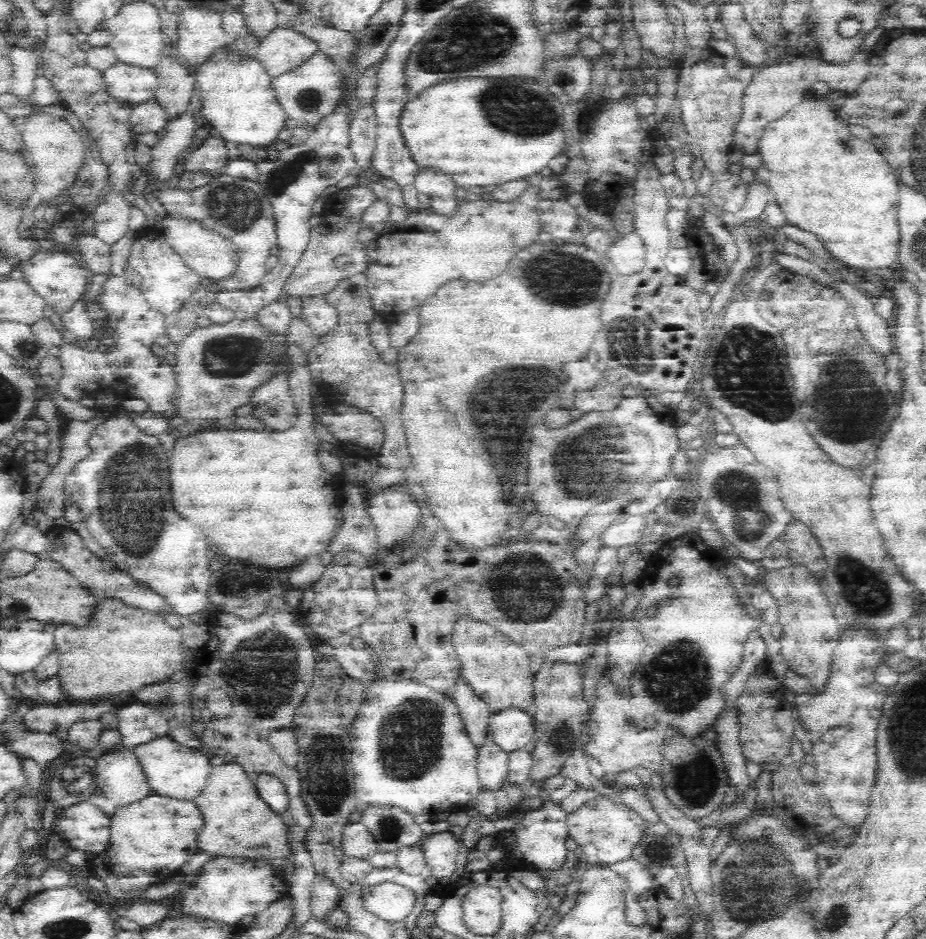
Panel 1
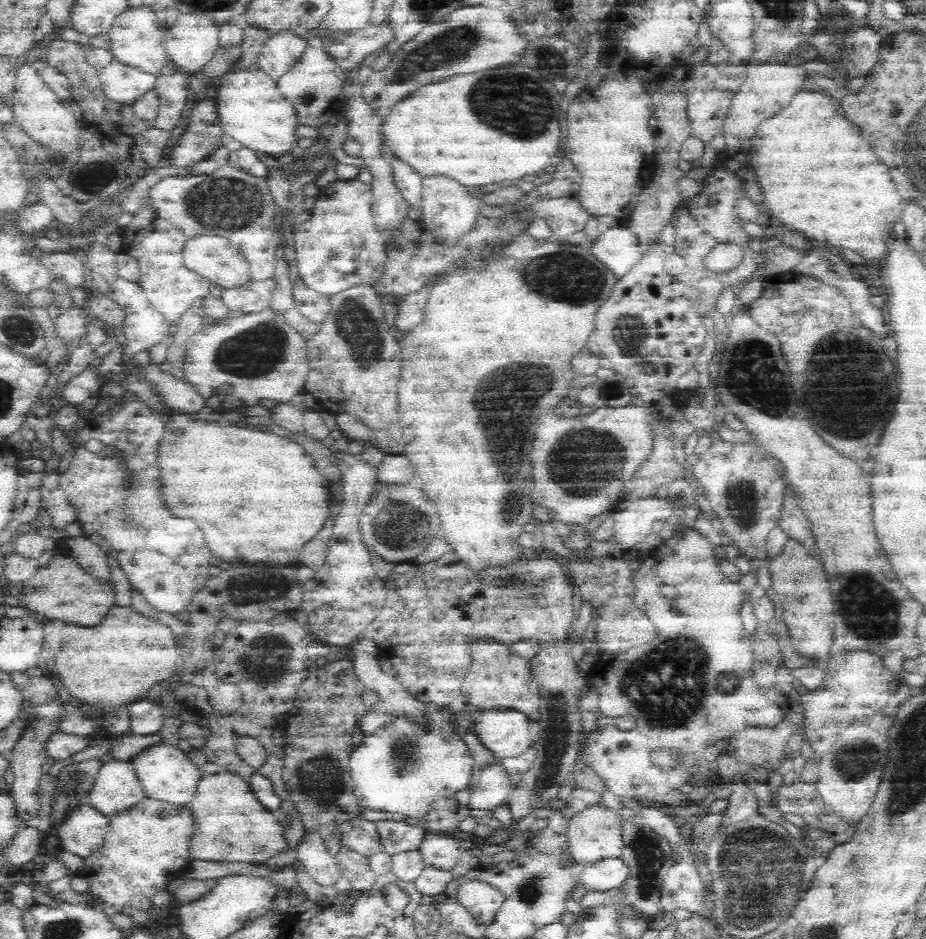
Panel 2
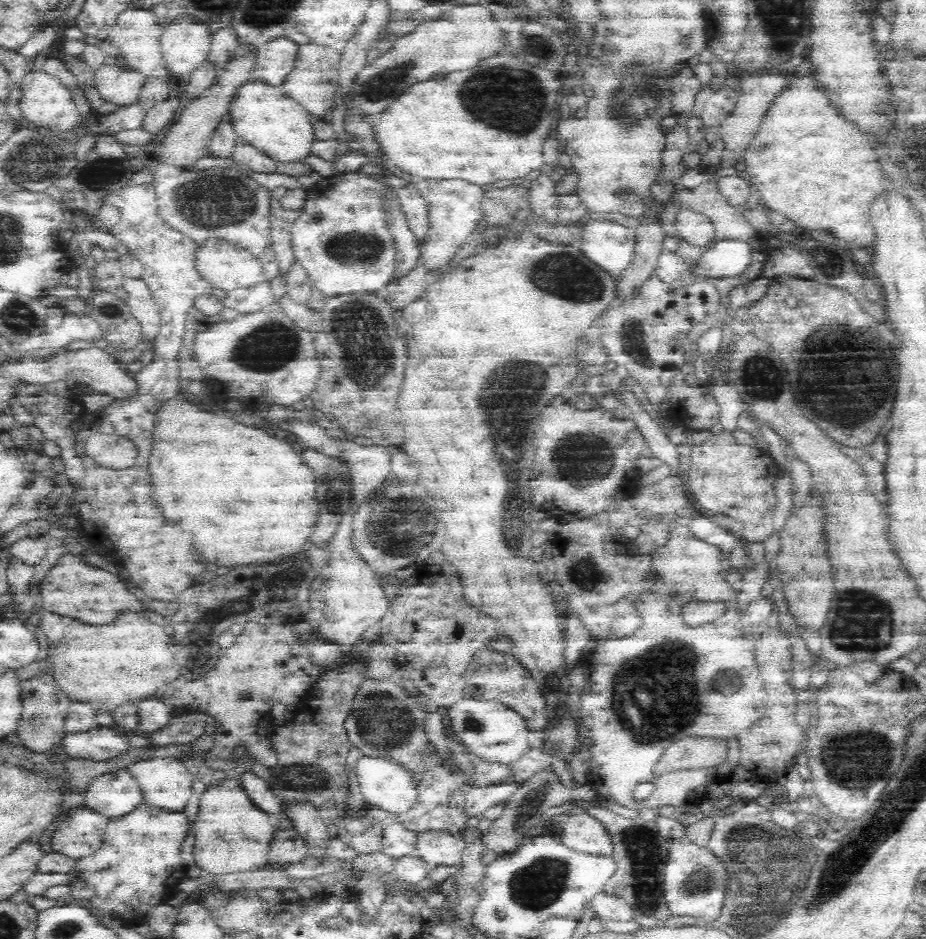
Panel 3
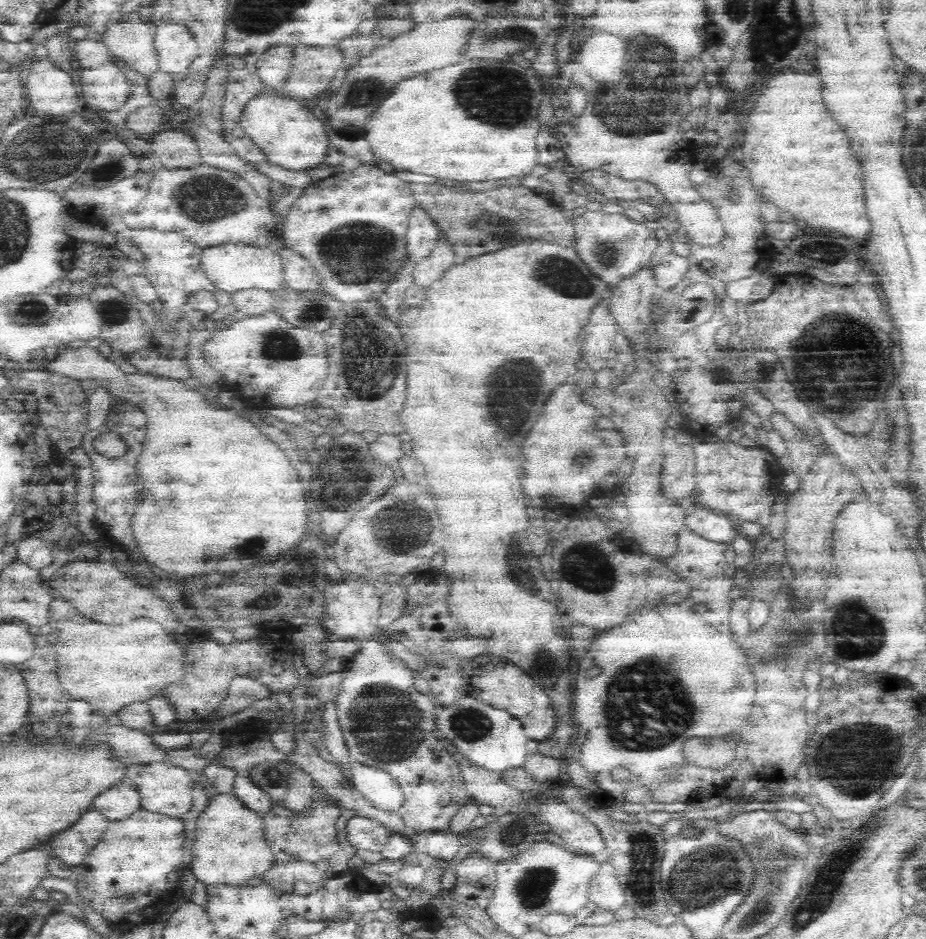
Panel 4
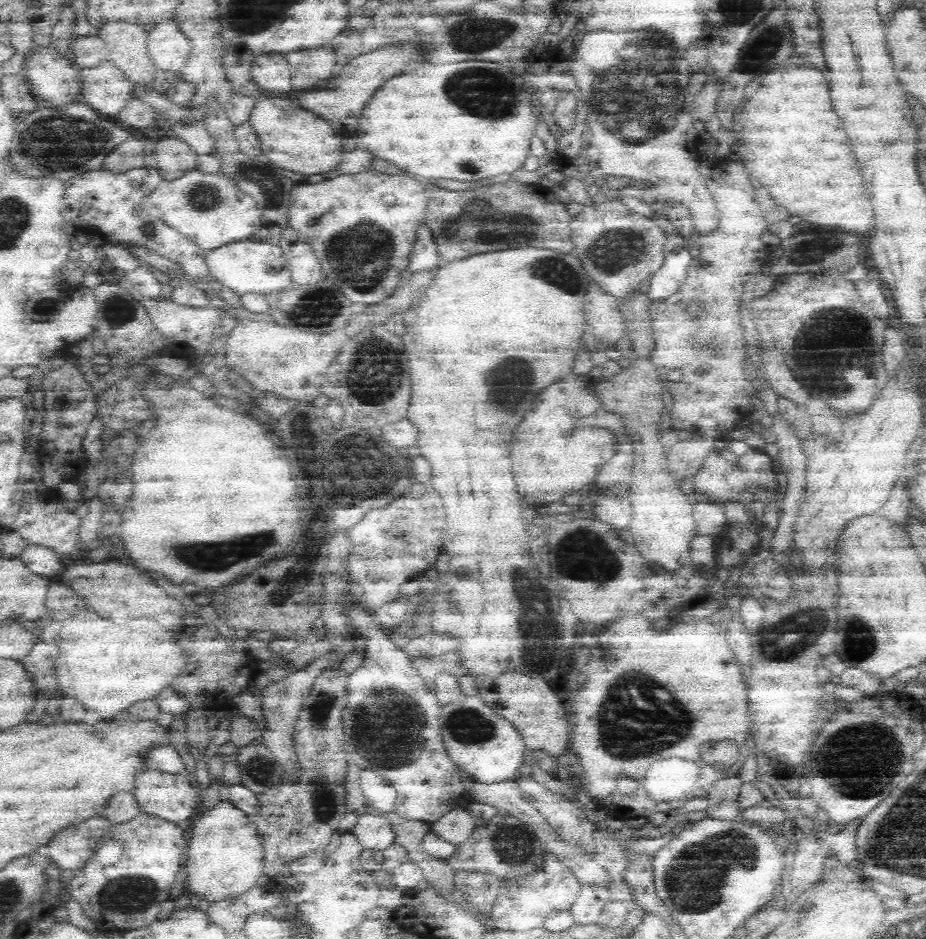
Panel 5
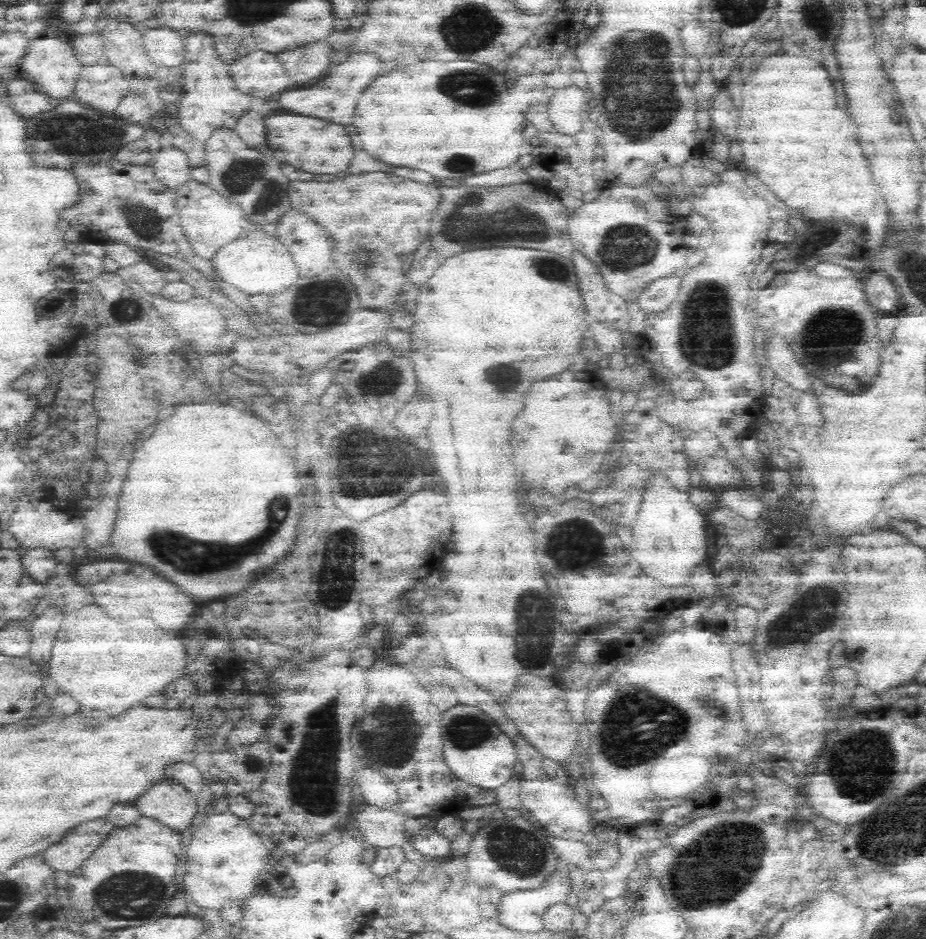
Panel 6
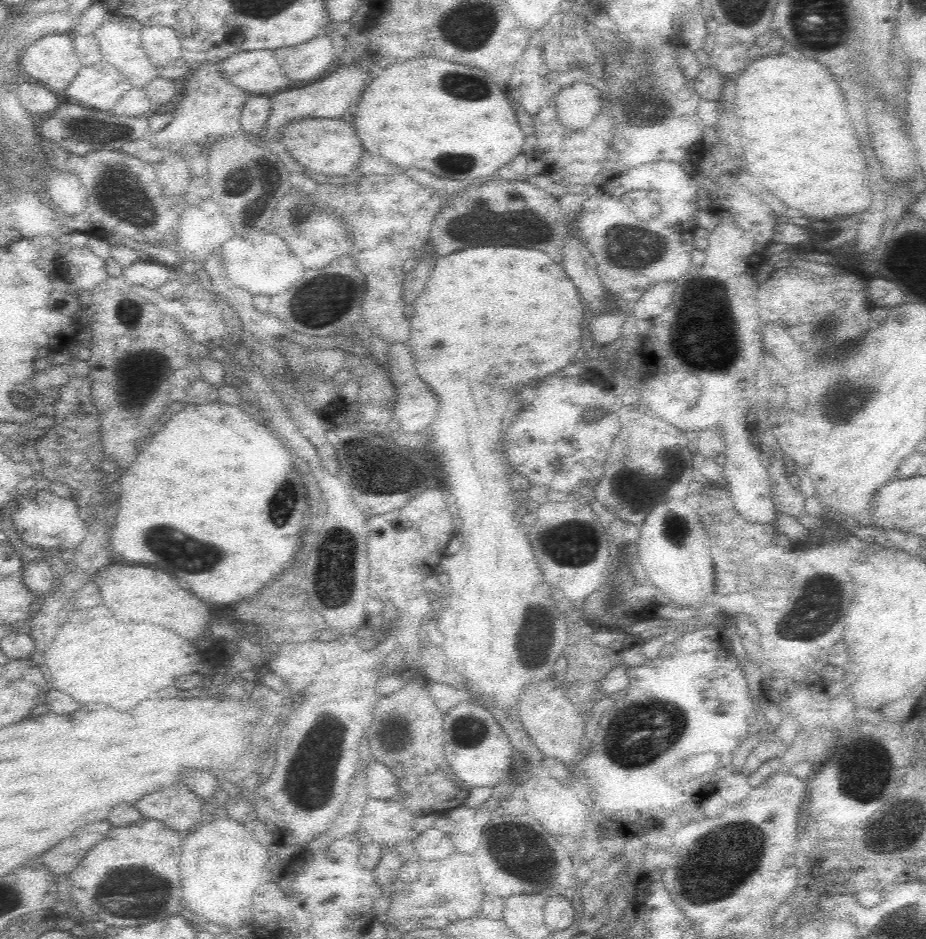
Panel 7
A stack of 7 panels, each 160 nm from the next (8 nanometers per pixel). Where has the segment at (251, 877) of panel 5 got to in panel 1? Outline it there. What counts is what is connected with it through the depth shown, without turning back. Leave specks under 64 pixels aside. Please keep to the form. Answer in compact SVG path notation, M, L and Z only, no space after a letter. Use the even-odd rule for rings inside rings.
M231 763L223 766L212 766L204 790L194 798L194 802L196 802L196 806L202 814L202 820L204 820L204 826L202 826L198 840L196 840L200 852L214 856L214 858L218 858L218 856L244 856L247 859L266 861L273 858L288 858L292 861L292 858L294 858L292 845L288 841L288 816L270 810L260 799L254 781L244 773L244 769L239 765Z

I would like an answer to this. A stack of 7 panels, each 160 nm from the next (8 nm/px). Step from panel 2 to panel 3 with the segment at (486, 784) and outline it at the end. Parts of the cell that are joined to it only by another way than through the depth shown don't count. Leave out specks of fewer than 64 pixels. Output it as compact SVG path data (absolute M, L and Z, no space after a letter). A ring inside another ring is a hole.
M516 781L502 782L484 788L473 788L466 794L464 813L466 818L474 818L488 811L488 808L508 801L508 798L518 791Z

